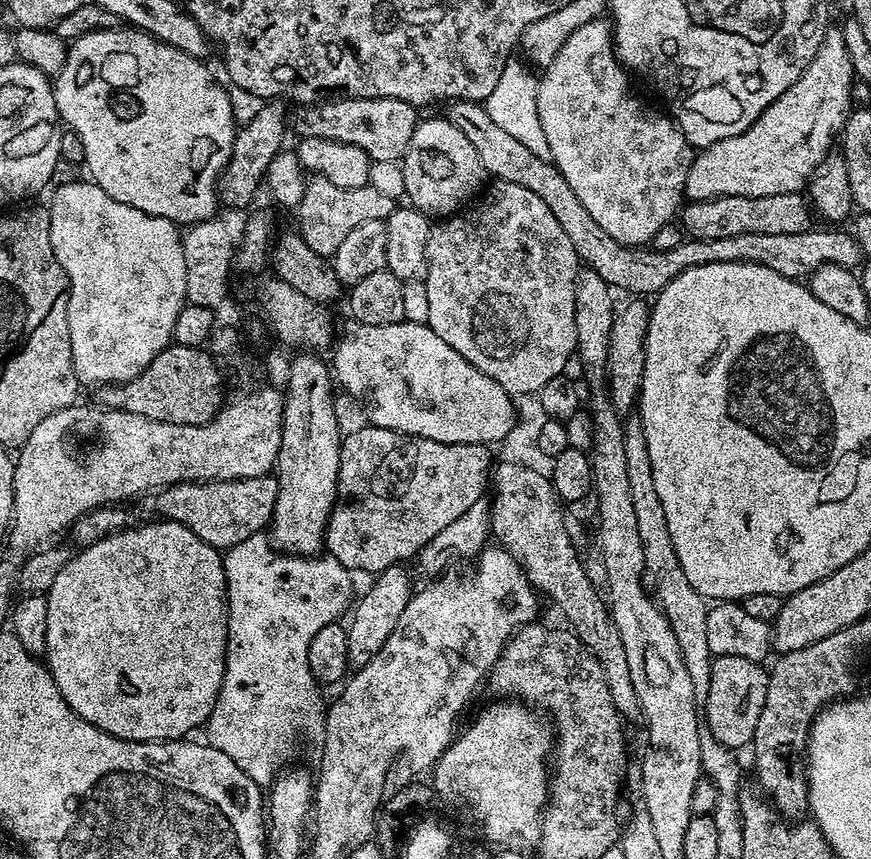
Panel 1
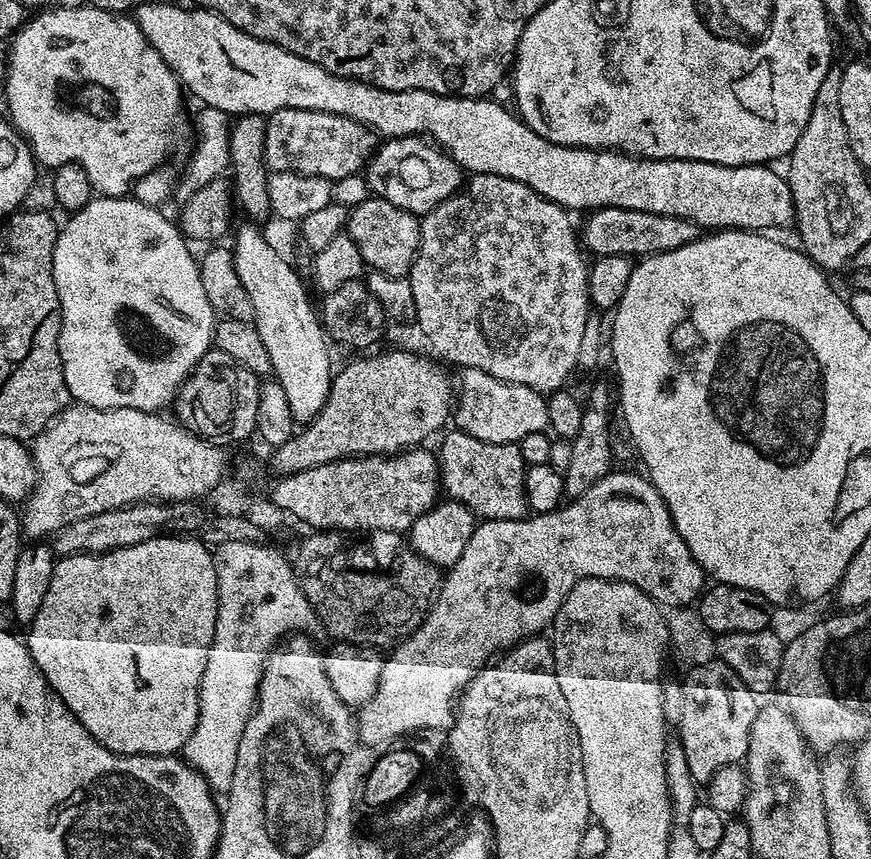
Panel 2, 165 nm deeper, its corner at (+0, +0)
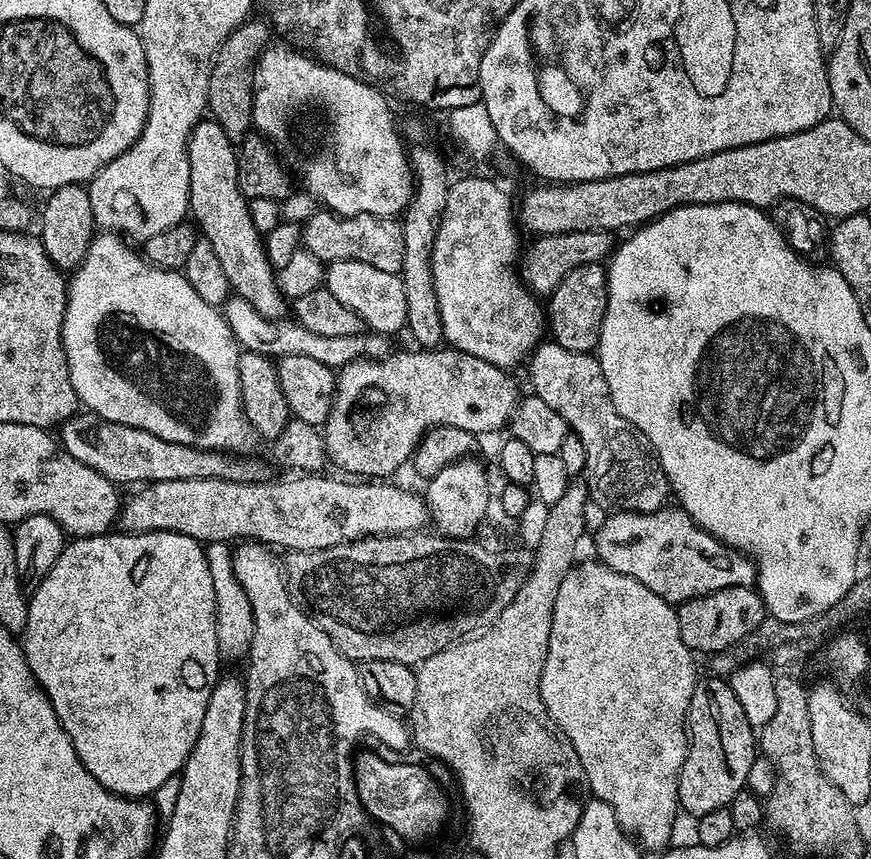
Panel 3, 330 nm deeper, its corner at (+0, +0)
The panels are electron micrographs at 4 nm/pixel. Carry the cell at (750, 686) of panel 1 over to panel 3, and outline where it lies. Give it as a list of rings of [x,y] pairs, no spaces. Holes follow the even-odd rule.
[[[709,675],[708,680],[697,679],[694,686],[694,694],[690,698],[688,707],[688,753],[682,762],[682,770],[678,778],[678,798],[680,808],[688,811],[692,818],[698,818],[702,814],[710,814],[710,810],[726,808],[732,799],[745,791],[750,766],[758,755],[758,736],[746,722],[746,714],[742,710],[742,702],[734,698],[734,690],[727,679]]]

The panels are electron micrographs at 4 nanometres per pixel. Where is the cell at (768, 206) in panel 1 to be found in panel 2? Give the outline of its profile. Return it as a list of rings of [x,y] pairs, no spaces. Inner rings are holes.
[[[597,208],[592,216],[578,232],[578,240],[585,253],[593,257],[598,256],[626,256],[629,258],[643,258],[653,256],[659,252],[678,250],[678,246],[686,246],[691,240],[697,239],[698,229],[686,218],[674,218],[666,214],[650,214],[642,210],[622,210],[621,208]]]

